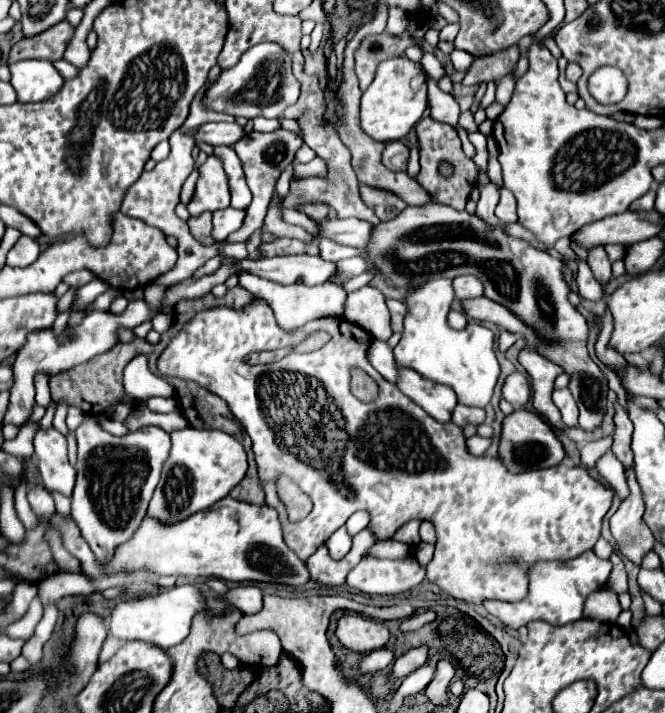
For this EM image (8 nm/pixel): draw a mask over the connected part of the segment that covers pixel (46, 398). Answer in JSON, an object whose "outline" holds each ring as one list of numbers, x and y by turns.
{"outline":[[38,373,35,376,35,389,36,396,35,400,38,405,43,406,44,408,48,408,51,403,51,396,49,390,49,379,50,376,43,373]]}

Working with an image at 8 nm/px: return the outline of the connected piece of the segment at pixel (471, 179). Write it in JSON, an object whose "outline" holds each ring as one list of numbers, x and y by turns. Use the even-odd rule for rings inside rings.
{"outline":[[424,115,418,125,416,125,416,133,418,133,418,141,420,141,420,171,416,175,416,181,436,199,436,203,442,203,442,205,450,205,454,207,456,211,462,211,468,203,468,195,470,191,474,189,476,185,476,175,478,175,478,169,474,165,474,161,470,161,464,151,462,151,462,143,460,143,460,137,458,137,458,131,452,127,452,125,446,125,446,123,438,123,438,121,432,121,428,115],[442,163,450,163,454,167,454,175,450,177,444,177,440,173,440,165]]}

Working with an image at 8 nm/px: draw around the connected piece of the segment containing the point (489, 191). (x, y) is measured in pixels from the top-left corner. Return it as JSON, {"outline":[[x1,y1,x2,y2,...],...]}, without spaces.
{"outline":[[488,183,486,187,480,189,480,201,478,201,478,209,476,209,476,215,486,221,486,225,490,227,498,227,500,225,500,219,494,215,494,209,498,205,498,197,500,197,500,191,494,183]]}

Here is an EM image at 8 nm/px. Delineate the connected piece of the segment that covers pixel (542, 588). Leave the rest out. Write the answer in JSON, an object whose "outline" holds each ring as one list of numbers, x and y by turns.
{"outline":[[584,551,576,559,570,559,564,563,556,563,556,561,540,563,532,567,530,571,530,593,526,599,518,603,488,601,484,603,484,607,488,607,488,611,498,617,502,615,502,609,504,609,504,625,512,631,520,629,522,625,528,625,530,621,538,621,538,619,548,621,552,625,566,625,582,617,582,605,590,593,606,587,610,569,612,569,612,563,608,559,596,557,594,551]]}

